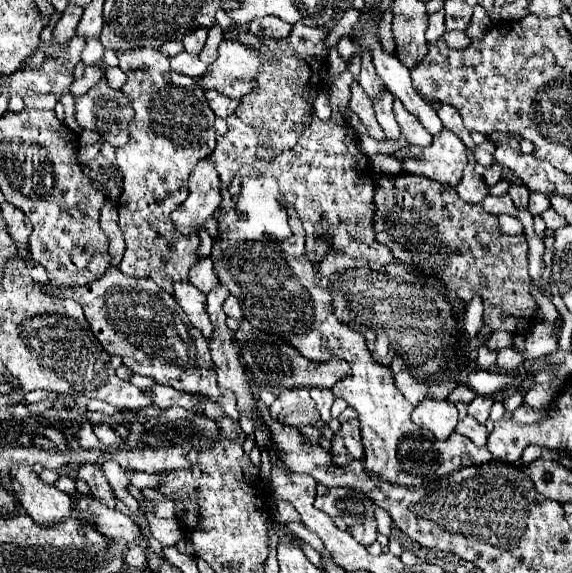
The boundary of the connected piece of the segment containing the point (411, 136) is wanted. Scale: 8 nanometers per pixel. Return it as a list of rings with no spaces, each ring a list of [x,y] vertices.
[[[394,100],[394,116],[396,116],[396,122],[400,124],[400,132],[408,140],[408,144],[414,144],[414,146],[420,146],[420,148],[432,144],[432,136],[414,118],[414,114],[410,114],[404,108],[404,104],[400,100]]]

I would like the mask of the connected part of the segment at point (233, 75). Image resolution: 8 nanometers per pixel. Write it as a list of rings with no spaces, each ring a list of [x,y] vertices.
[[[222,40],[218,58],[212,62],[196,84],[204,90],[218,90],[228,98],[242,98],[252,90],[254,78],[260,70],[260,56],[234,40]]]

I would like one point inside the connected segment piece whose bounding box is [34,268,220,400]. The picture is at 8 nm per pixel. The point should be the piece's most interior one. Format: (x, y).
(136, 319)

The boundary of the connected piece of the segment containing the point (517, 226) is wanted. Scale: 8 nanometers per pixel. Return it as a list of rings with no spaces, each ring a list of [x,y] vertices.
[[[508,214],[500,216],[500,228],[502,228],[504,234],[516,234],[516,236],[522,234],[522,224],[520,224],[520,220],[514,218],[514,216],[508,216]]]

